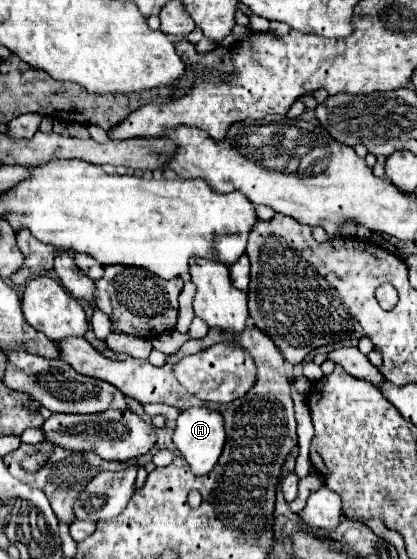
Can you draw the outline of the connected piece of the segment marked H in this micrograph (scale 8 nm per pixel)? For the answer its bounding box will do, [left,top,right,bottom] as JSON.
[172,408,226,476]

